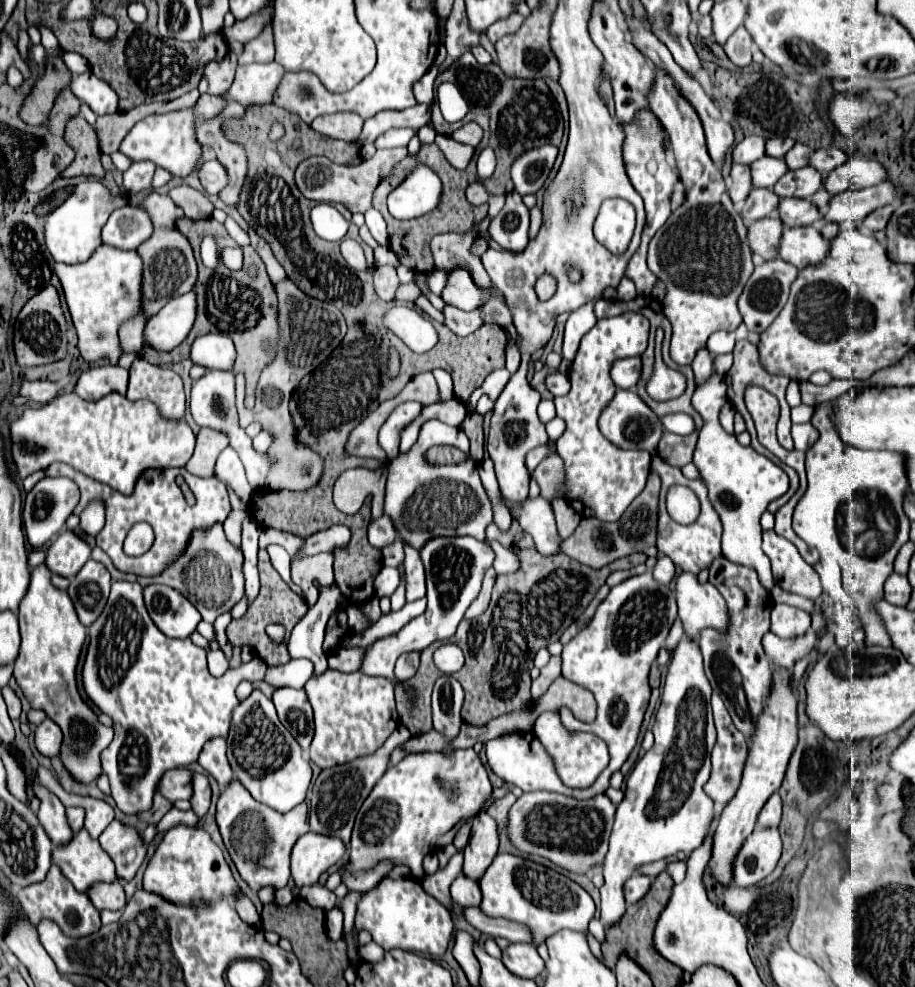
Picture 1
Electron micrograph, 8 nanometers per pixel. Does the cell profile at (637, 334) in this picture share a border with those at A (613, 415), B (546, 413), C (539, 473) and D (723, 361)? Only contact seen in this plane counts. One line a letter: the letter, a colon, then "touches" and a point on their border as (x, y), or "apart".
A: touches (610, 440)
B: touches (554, 407)
C: touches (564, 469)
D: apart

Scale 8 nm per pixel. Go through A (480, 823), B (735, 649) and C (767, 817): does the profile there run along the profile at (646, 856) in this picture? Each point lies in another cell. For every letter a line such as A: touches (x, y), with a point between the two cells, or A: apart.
A: apart
B: touches (704, 668)
C: apart

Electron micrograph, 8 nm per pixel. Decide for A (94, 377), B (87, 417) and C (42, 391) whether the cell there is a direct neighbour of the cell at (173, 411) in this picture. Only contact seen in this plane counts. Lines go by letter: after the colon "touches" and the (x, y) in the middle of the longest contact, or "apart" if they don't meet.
A: touches (128, 382)
B: touches (155, 406)
C: apart

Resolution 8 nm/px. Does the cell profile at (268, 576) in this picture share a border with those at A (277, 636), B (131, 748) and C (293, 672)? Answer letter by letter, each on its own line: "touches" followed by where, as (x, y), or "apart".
A: touches (270, 638)
B: touches (262, 661)
C: touches (279, 665)

